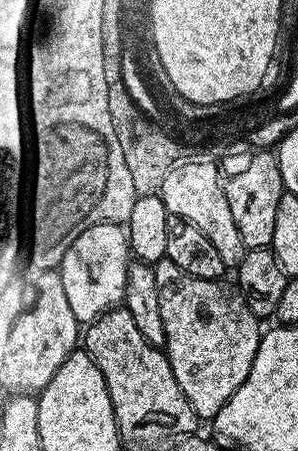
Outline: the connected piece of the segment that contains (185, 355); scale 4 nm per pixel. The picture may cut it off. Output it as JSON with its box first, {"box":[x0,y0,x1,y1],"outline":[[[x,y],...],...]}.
{"box":[154,257,261,420],"outline":[[[166,257],[154,264],[154,269],[157,277],[157,297],[161,300],[161,321],[165,325],[165,337],[167,338],[165,354],[169,365],[173,369],[173,377],[177,377],[177,385],[181,385],[181,393],[185,393],[189,405],[193,405],[195,414],[199,416],[200,420],[214,420],[215,415],[221,413],[221,409],[229,401],[229,397],[233,397],[233,393],[237,393],[237,389],[241,389],[245,377],[249,377],[249,369],[253,369],[253,357],[257,357],[257,349],[261,338],[261,320],[249,309],[249,305],[243,300],[243,295],[240,291],[232,284],[230,287],[227,281],[223,279],[193,277],[181,269],[177,269],[177,265],[173,265],[173,261]]]}

